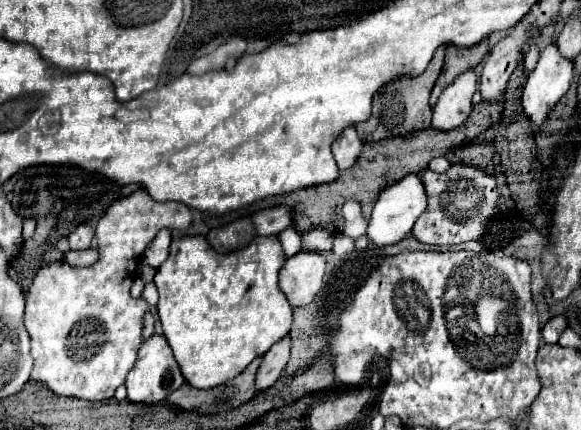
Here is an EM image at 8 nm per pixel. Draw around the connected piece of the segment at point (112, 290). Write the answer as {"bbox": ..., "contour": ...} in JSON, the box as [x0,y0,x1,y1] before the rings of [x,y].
{"bbox":[24,189,190,401],"contour":[[[142,189],[130,193],[124,199],[114,201],[104,217],[96,225],[96,239],[100,259],[90,267],[72,267],[66,261],[56,261],[42,267],[30,291],[26,293],[26,315],[24,325],[32,339],[32,357],[34,369],[32,379],[42,381],[54,393],[86,399],[86,401],[104,401],[112,399],[114,391],[124,385],[128,371],[134,367],[136,353],[142,343],[142,323],[144,315],[150,309],[144,299],[134,299],[130,295],[130,285],[136,279],[136,267],[140,255],[148,243],[158,235],[160,229],[178,229],[184,231],[190,227],[190,209],[182,203],[168,201],[158,203]]]}

